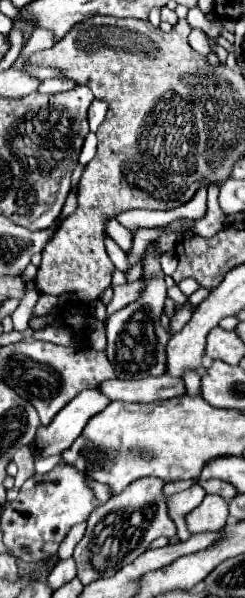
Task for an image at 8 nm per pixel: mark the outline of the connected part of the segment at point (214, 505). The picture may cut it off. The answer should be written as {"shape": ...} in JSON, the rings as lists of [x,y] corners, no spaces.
{"shape":[[[208,494],[202,500],[202,504],[186,516],[186,526],[190,534],[198,534],[206,530],[218,532],[220,528],[224,528],[226,520],[228,520],[228,502],[222,496]]]}

